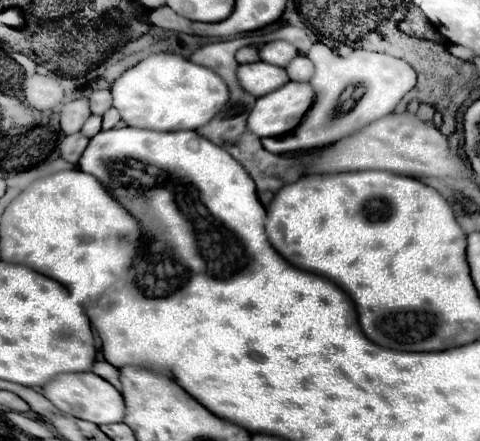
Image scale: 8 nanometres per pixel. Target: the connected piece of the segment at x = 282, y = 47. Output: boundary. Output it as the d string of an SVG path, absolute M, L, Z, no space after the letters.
M276 40L276 42L268 42L260 48L260 60L270 62L274 66L288 66L290 60L298 56L298 50L294 44L284 42L284 40Z

